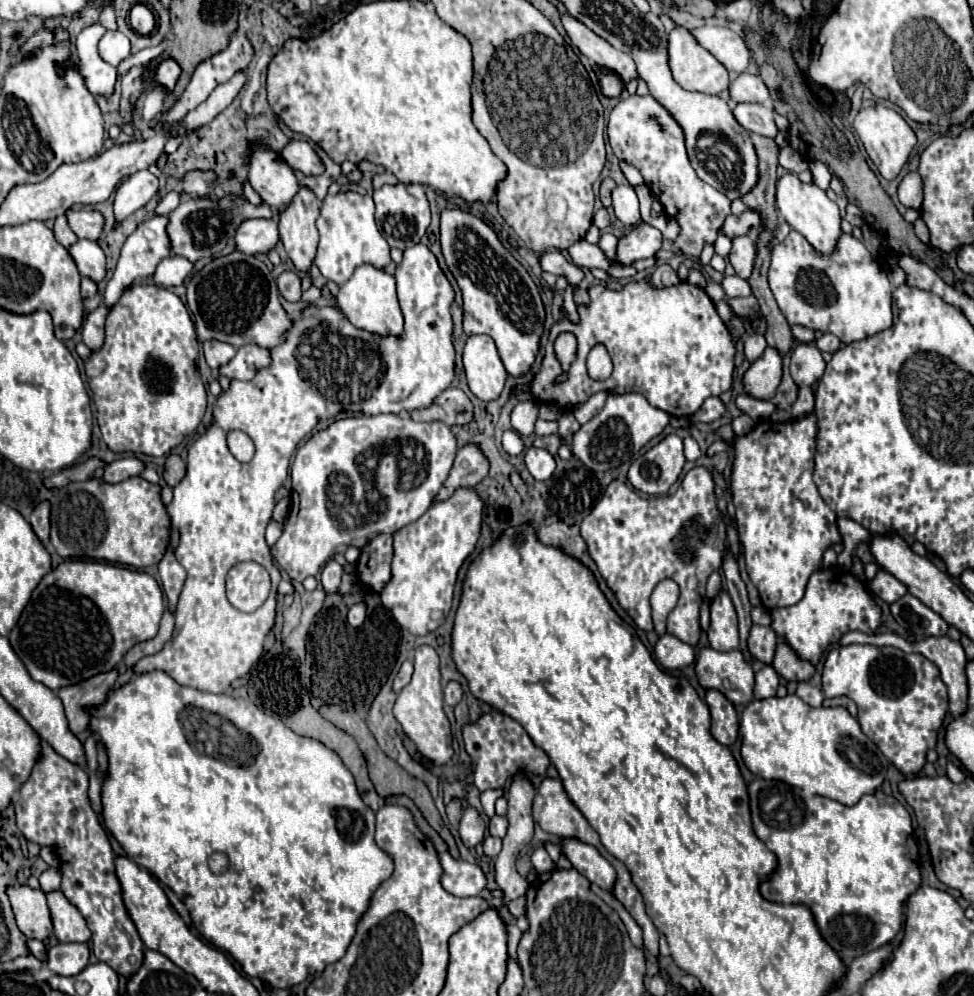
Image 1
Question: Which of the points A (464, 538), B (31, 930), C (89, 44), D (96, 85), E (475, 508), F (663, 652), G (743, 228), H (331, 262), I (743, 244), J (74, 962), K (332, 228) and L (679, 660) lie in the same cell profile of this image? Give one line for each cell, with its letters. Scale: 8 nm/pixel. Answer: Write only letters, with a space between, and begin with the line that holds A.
A E
B
C D
F L
G
H K
I
J

